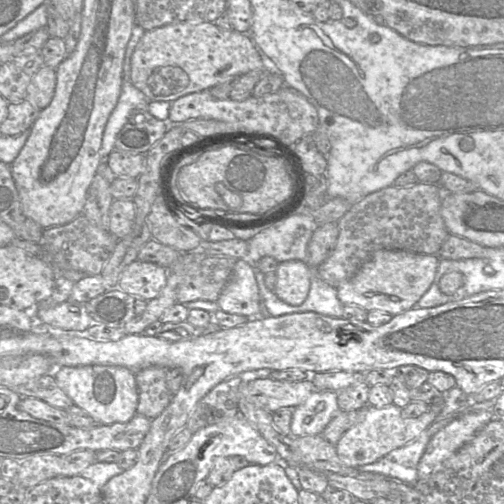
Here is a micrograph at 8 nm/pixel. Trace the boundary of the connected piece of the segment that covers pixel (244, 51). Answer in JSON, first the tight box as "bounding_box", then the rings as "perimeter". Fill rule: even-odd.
{"bounding_box":[130,22,267,102],"perimeter":[[[181,22],[145,31],[130,60],[131,82],[150,101],[173,102],[190,93],[210,90],[229,79],[238,79],[251,71],[267,72],[260,51],[249,33],[225,30],[212,22]]]}

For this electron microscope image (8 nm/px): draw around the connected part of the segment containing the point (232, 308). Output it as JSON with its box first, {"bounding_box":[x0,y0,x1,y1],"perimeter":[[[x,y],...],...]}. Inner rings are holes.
{"bounding_box":[217,259,262,319],"perimeter":[[[238,259],[229,282],[220,294],[217,304],[229,314],[243,315],[249,319],[259,317],[262,302],[255,276],[255,268]]]}

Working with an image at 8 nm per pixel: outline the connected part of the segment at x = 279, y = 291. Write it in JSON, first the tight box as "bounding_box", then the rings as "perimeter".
{"bounding_box":[275,260,313,305],"perimeter":[[[289,260],[280,262],[275,273],[275,295],[289,305],[301,305],[309,294],[313,269],[303,261]]]}

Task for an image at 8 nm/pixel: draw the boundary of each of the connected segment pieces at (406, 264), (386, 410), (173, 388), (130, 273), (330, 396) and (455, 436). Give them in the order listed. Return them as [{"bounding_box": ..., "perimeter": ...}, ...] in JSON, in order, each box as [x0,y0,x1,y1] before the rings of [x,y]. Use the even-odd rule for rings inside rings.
[{"bounding_box":[337,249,440,316],"perimeter":[[[399,249],[375,252],[348,280],[337,286],[337,296],[343,305],[357,305],[367,311],[380,310],[392,316],[417,306],[433,283],[440,257]]]},{"bounding_box":[335,394,444,468],"perimeter":[[[444,394],[429,404],[429,410],[415,418],[403,416],[402,408],[393,403],[382,408],[368,405],[365,407],[365,418],[362,422],[348,429],[335,444],[336,452],[343,464],[357,468],[373,463],[389,452],[402,447],[416,439],[438,417],[442,410]]]},{"bounding_box":[135,366,184,420],"perimeter":[[[151,366],[135,374],[138,389],[136,412],[151,420],[169,405],[184,381],[178,368]]]},{"bounding_box":[117,259,168,301],"perimeter":[[[137,259],[122,271],[117,288],[149,301],[160,294],[167,278],[168,268]]]},{"bounding_box":[291,391,340,437],"perimeter":[[[315,391],[293,409],[291,432],[294,437],[321,434],[340,411],[337,392]]]},{"bounding_box":[418,410,493,479],"perimeter":[[[490,410],[465,412],[439,430],[421,457],[418,479],[427,478],[441,462],[469,442],[493,418],[493,411]]]}]

